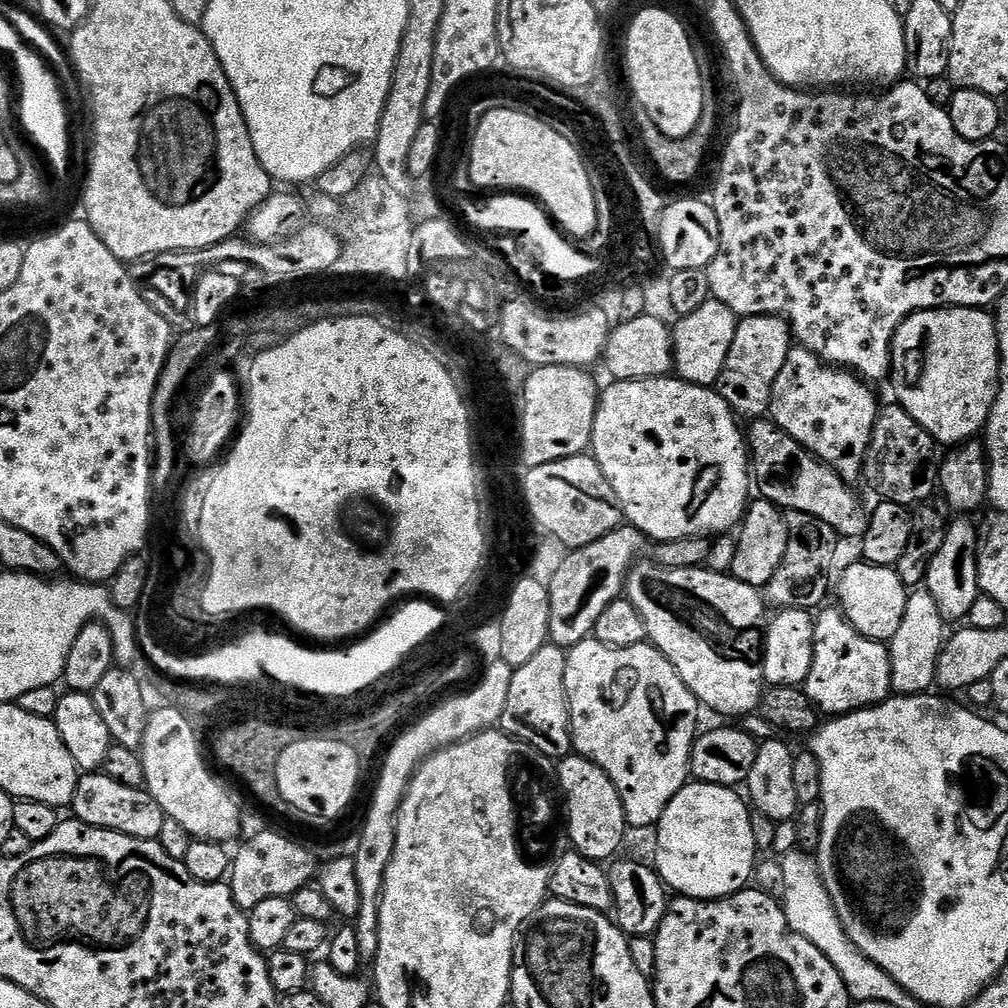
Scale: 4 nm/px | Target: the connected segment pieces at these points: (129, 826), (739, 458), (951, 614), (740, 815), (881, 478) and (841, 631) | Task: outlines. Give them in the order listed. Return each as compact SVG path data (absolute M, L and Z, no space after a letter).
M99 771L81 775L70 812L84 824L105 828L111 832L121 832L139 840L159 840L162 822L166 819L162 806L158 806L158 802L154 802L154 798L144 788L122 786L122 782L114 782L114 778Z
M679 378L617 380L610 384L598 396L590 452L606 474L606 482L614 486L624 520L652 542L731 533L743 521L750 503L750 453L732 407L715 387L703 388Z
M956 518L956 521L953 519L951 523L948 525L948 529L946 530L946 538L942 538L942 547L938 550L938 554L934 554L934 558L930 562L930 566L928 567L928 578L926 581L927 590L930 594L933 595L934 601L938 604L938 610L941 612L945 621L951 622L951 620L960 620L963 621L970 614L970 606L974 606L974 602L978 597L982 595L980 591L980 583L978 582L978 562L976 561L976 550L978 547L978 528L974 523L971 524L971 519L968 518Z
M689 782L684 785L682 790L678 790L678 794L674 794L674 798L670 798L670 806L666 806L666 810L662 814L662 818L656 824L658 846L656 850L656 858L654 867L660 874L661 880L673 893L689 896L695 900L720 900L724 896L733 896L735 892L743 892L749 887L750 881L753 879L756 867L758 865L758 849L754 842L754 830L752 829L752 812L746 803L743 795L739 796L739 791L723 788L717 784L701 784L699 782Z
M889 402L888 405L881 407L876 414L874 422L874 430L872 437L868 443L868 453L864 459L863 479L868 479L868 484L874 491L880 495L881 501L893 500L896 504L905 506L919 506L925 502L931 501L933 498L932 491L935 493L938 488L938 445L932 439L932 435L926 430L922 430L922 426L918 426L918 422L914 422L914 418L910 418L910 414L906 414L906 410L895 402Z
M821 607L814 616L814 658L802 687L821 713L835 718L889 699L892 671L887 643L866 638L844 619L839 607L828 607Z

